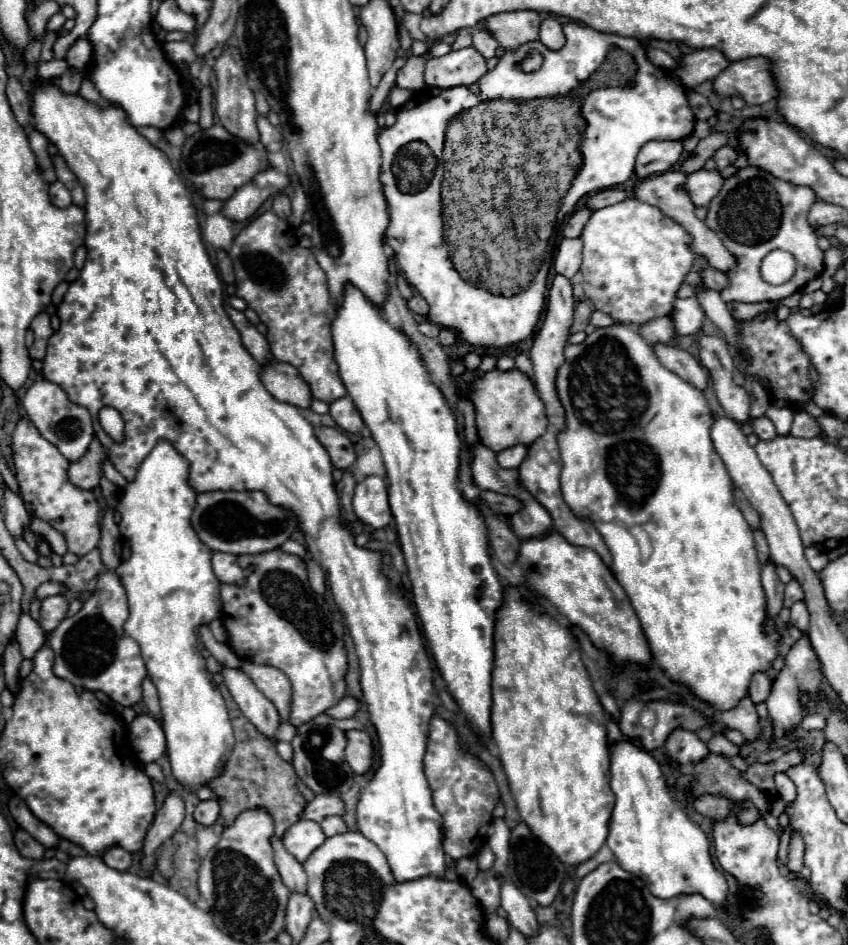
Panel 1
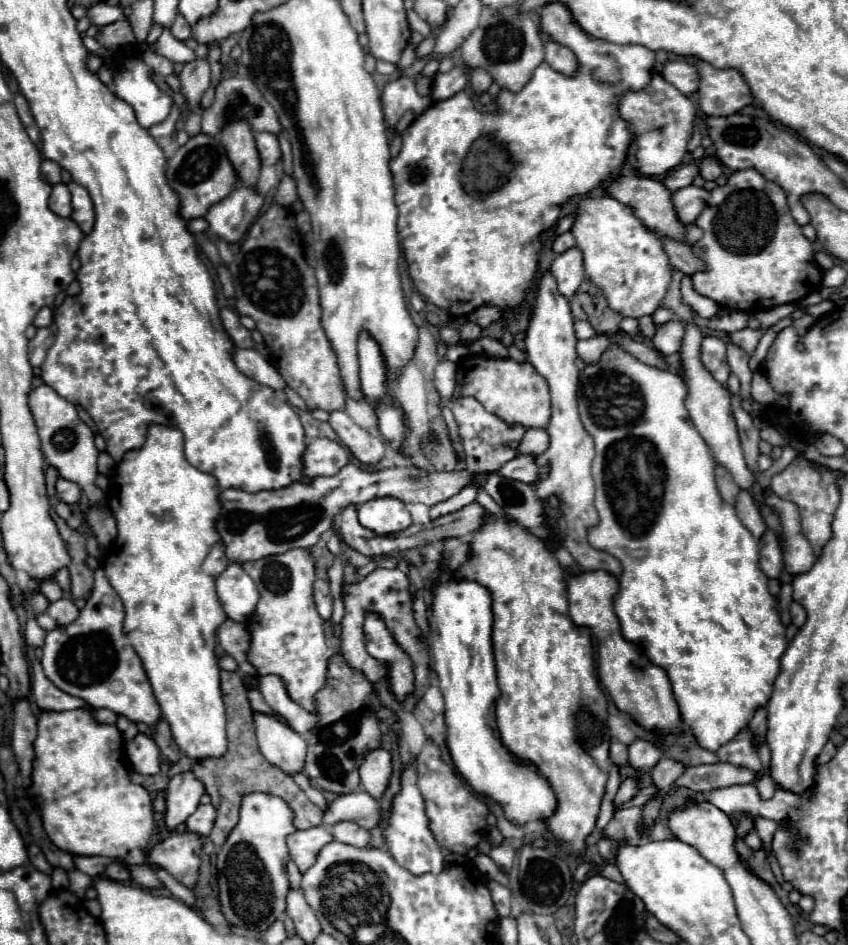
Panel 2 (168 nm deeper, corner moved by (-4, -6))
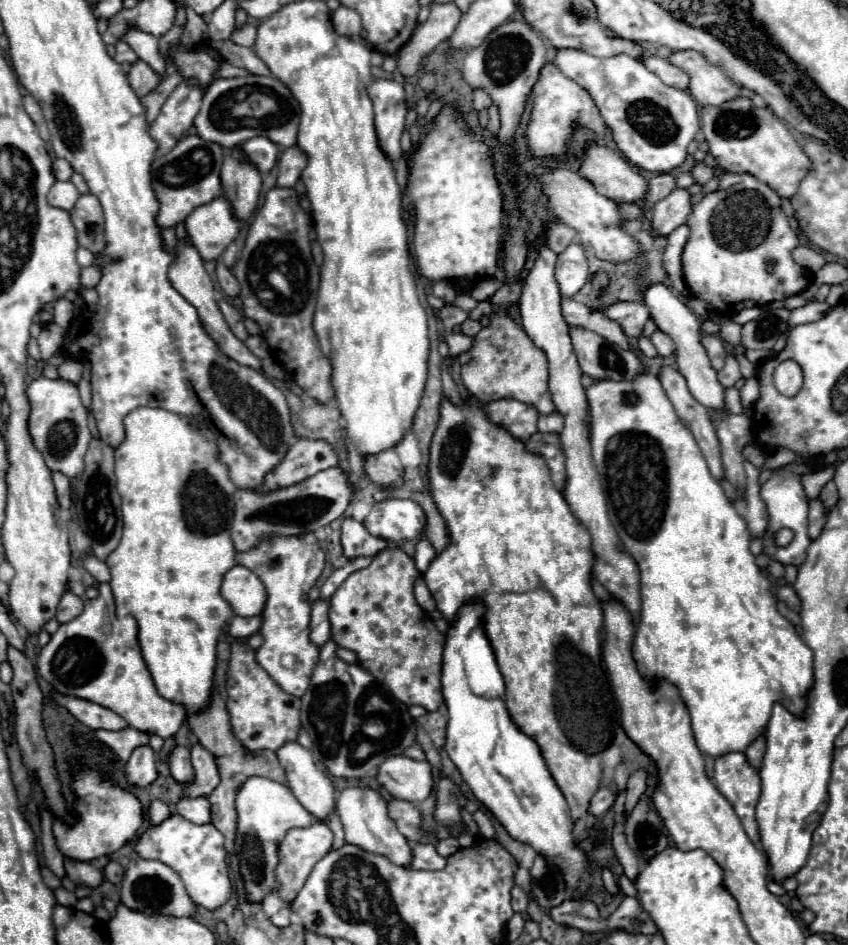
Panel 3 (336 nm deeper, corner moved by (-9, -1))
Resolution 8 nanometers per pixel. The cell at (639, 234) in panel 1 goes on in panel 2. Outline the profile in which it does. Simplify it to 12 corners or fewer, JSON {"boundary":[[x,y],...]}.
{"boundary":[[612,197],[570,233],[610,309],[652,315],[672,279],[660,239]]}

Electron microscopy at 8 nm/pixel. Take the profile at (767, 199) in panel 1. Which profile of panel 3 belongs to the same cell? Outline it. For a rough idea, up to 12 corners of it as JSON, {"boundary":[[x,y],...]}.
{"boundary":[[723,172],[683,278],[719,316],[803,292],[773,188]]}

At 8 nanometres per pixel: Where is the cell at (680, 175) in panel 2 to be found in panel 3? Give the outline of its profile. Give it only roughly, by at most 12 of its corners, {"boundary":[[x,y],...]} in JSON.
{"boundary":[[673,174],[649,180],[645,204],[651,208],[677,188]]}

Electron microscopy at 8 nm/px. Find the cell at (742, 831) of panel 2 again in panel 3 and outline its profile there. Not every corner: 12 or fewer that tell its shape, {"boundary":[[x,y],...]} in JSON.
{"boundary":[[743,752],[715,758],[713,782],[735,808],[751,842],[761,836],[755,806],[759,770]]}

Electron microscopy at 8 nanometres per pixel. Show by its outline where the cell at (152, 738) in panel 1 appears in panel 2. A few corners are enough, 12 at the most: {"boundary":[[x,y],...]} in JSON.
{"boundary":[[142,733],[126,743],[130,769],[140,775],[160,771],[160,749]]}

